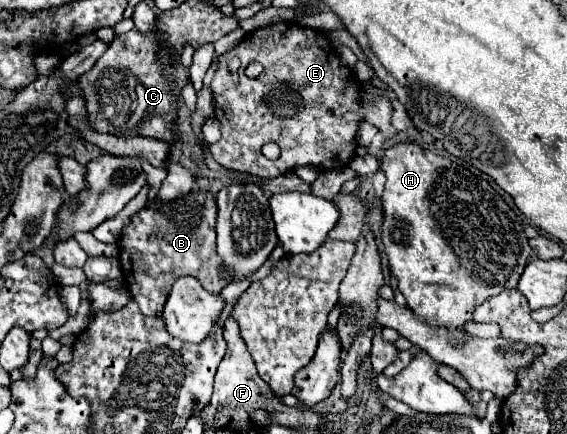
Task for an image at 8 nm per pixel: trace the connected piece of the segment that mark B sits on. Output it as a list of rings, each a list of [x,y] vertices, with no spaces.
[[[192,190],[184,198],[174,202],[154,202],[142,208],[130,218],[130,226],[122,230],[120,236],[120,262],[124,270],[124,282],[130,290],[134,302],[138,302],[140,312],[146,316],[160,316],[170,296],[172,284],[180,276],[194,276],[208,292],[220,292],[228,282],[232,282],[230,272],[222,272],[222,258],[216,254],[216,200],[212,192]]]

